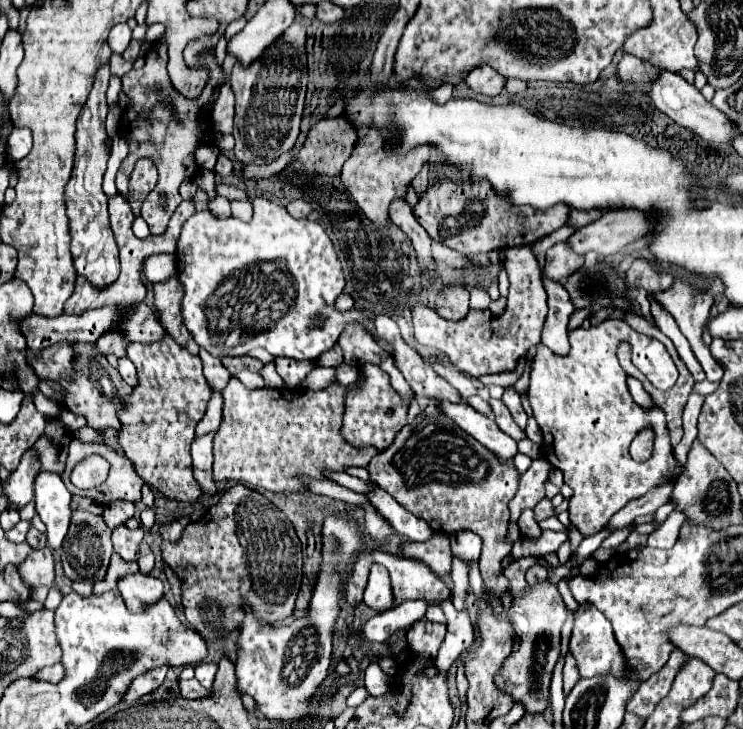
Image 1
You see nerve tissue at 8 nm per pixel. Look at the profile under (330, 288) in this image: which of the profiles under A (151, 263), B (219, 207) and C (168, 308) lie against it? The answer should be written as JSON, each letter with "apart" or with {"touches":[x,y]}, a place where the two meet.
{"A":{"touches":[175,264]},"B":{"touches":[216,216]},"C":{"touches":[181,315]}}

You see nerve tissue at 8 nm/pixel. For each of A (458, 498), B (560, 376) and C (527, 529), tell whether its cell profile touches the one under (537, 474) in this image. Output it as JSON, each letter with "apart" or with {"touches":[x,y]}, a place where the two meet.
{"A":{"touches":[512,498]},"B":{"touches":[547,460]},"C":{"touches":[522,512]}}

